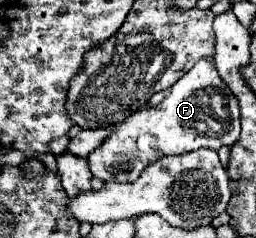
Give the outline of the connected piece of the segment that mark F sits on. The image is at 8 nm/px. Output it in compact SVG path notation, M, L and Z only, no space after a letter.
M203 58L171 86L169 96L159 106L139 110L117 124L107 140L87 156L87 162L91 174L103 182L133 182L161 156L187 154L199 148L219 150L221 146L233 146L239 138L239 130L239 104L217 74L215 62Z

